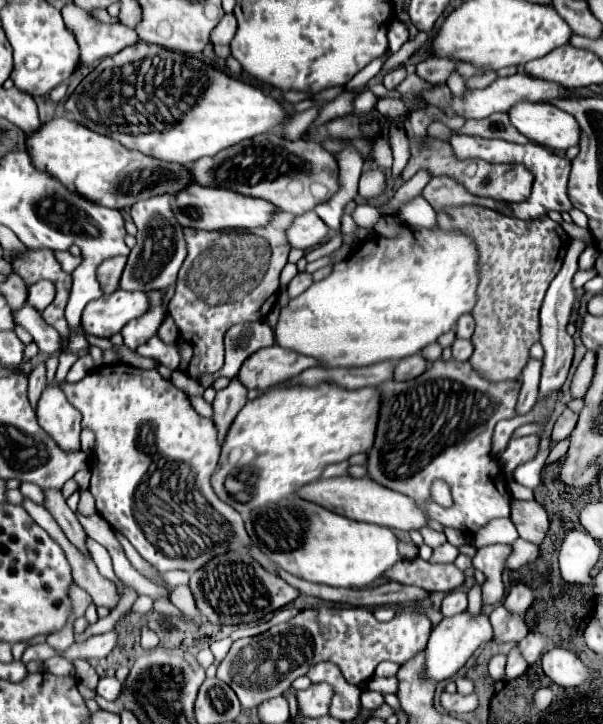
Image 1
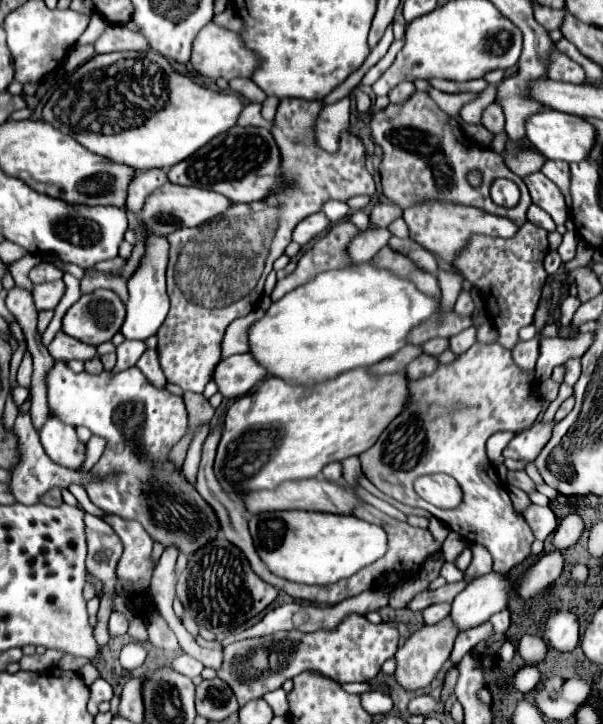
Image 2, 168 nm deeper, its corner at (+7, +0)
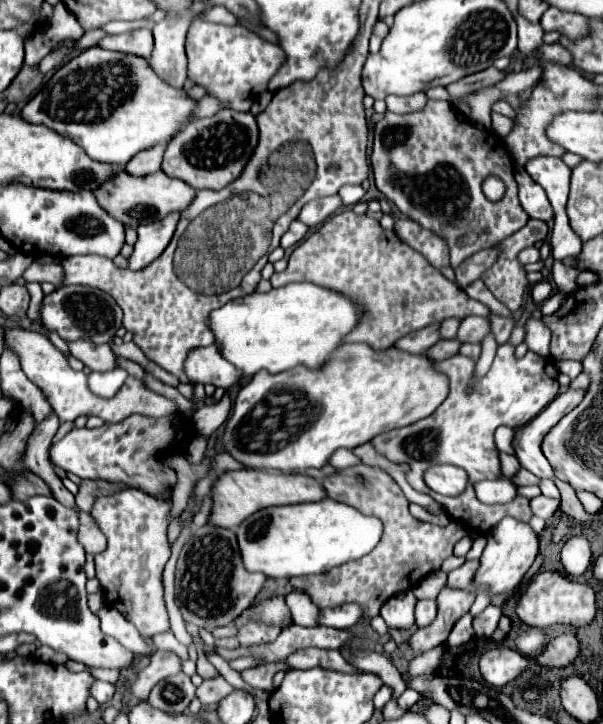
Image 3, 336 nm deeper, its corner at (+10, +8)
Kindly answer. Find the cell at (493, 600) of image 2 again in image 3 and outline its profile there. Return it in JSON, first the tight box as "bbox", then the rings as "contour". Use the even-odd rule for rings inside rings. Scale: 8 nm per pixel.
{"bbox":[472,516,538,596],"contour":[[[506,516],[494,528],[490,528],[486,532],[486,540],[488,540],[488,544],[480,558],[480,568],[476,572],[472,592],[478,592],[480,584],[490,586],[490,596],[516,588],[518,582],[522,580],[524,572],[534,564],[534,558],[538,554],[538,534],[530,528],[530,524],[520,522],[512,516]]]}

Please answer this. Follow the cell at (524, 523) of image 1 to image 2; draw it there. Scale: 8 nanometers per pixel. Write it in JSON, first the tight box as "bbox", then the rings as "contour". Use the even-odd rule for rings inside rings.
{"bbox":[523,504,557,540],"contour":[[[531,504],[523,512],[523,518],[529,524],[529,528],[531,528],[531,532],[533,532],[533,536],[537,540],[545,540],[555,530],[555,526],[557,526],[555,514],[547,506],[535,506],[535,504]]]}

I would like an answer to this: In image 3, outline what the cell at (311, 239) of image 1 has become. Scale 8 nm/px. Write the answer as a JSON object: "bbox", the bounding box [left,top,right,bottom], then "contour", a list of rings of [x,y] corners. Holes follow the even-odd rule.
{"bbox":[298,194,342,226],"contour":[[[338,194],[326,196],[326,198],[318,198],[318,200],[308,202],[308,204],[302,208],[298,220],[306,222],[308,226],[318,226],[318,224],[322,224],[324,220],[328,220],[334,212],[338,212],[340,208],[342,208],[342,200],[340,200]]]}

